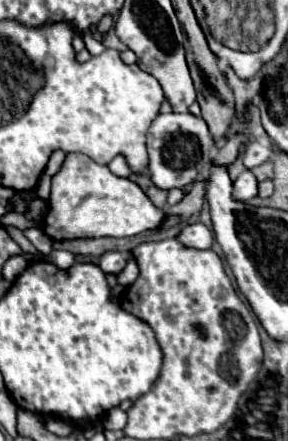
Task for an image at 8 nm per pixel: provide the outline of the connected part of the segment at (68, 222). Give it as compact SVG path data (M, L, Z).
M68 154L60 172L52 178L52 196L44 216L44 232L52 240L76 238L126 238L156 230L166 222L166 212L156 208L138 184L114 176L108 166L92 162L84 154Z

